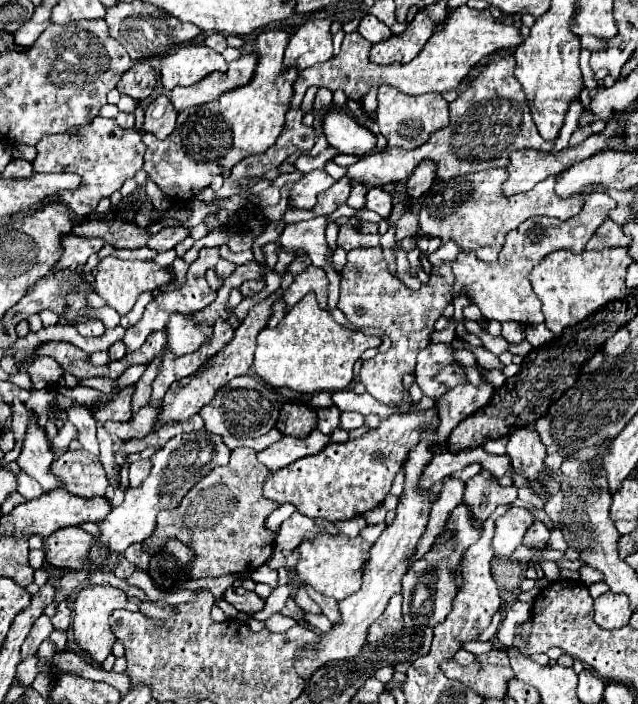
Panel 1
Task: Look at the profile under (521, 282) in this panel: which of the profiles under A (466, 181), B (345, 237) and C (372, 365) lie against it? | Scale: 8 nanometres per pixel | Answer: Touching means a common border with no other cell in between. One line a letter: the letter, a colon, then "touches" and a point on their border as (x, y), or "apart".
A: touches (517, 227)
B: apart
C: touches (454, 279)

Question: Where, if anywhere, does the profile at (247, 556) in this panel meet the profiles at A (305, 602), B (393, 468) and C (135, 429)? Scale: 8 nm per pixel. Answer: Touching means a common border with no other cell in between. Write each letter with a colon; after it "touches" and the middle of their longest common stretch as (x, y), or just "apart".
A: apart
B: touches (263, 492)
C: apart

